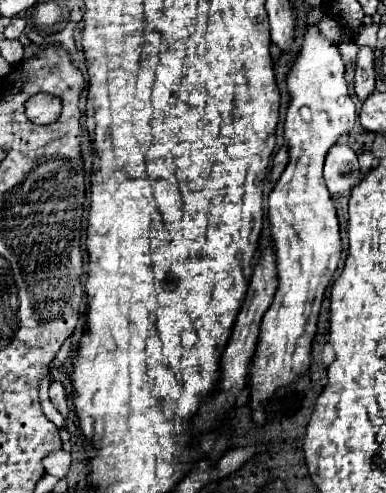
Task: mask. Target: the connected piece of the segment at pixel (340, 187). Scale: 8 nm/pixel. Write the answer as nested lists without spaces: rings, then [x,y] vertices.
[[[333,144],[325,160],[325,182],[331,194],[351,190],[361,180],[357,154],[347,144]]]

